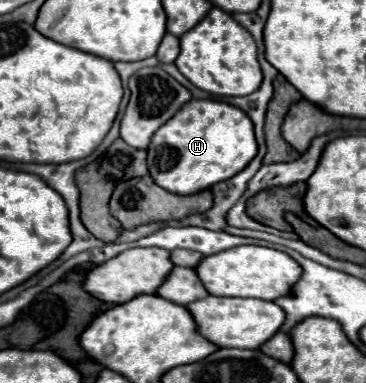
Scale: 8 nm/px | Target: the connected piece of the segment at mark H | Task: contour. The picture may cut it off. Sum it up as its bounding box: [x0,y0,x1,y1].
[148,99,256,195]

